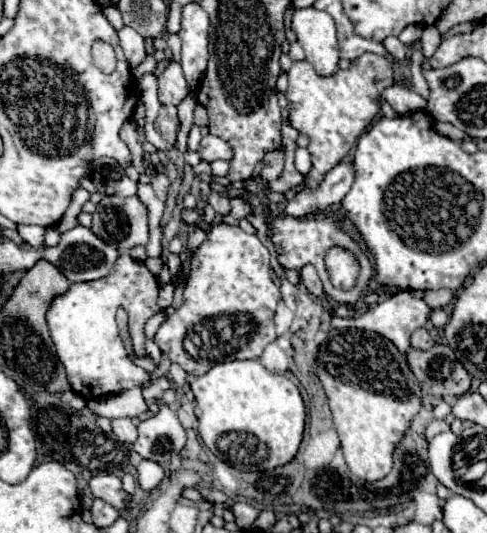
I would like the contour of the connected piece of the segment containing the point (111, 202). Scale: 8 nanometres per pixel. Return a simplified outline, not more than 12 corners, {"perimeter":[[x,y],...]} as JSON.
{"perimeter":[[106,195],[92,231],[126,251],[148,241],[148,211],[134,197]]}

